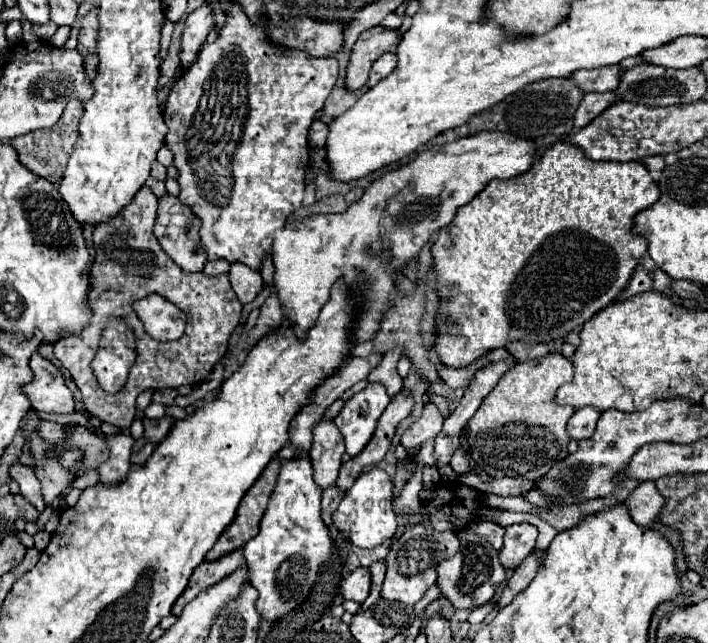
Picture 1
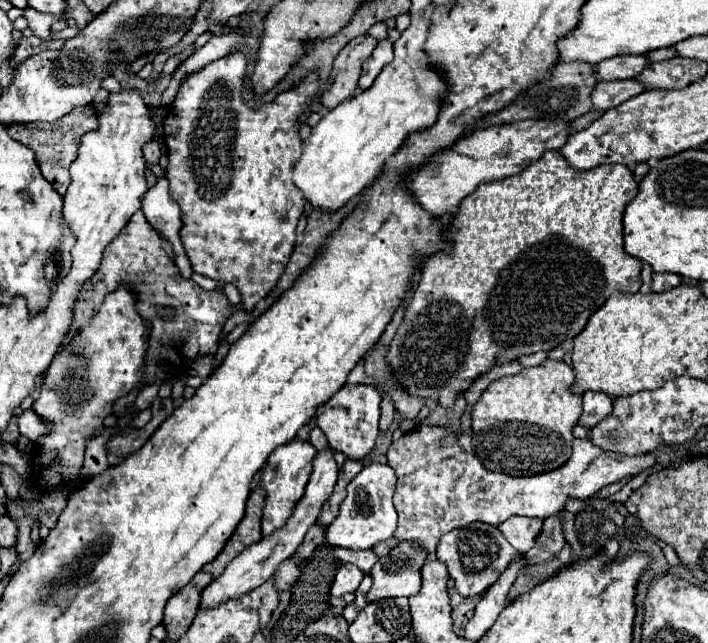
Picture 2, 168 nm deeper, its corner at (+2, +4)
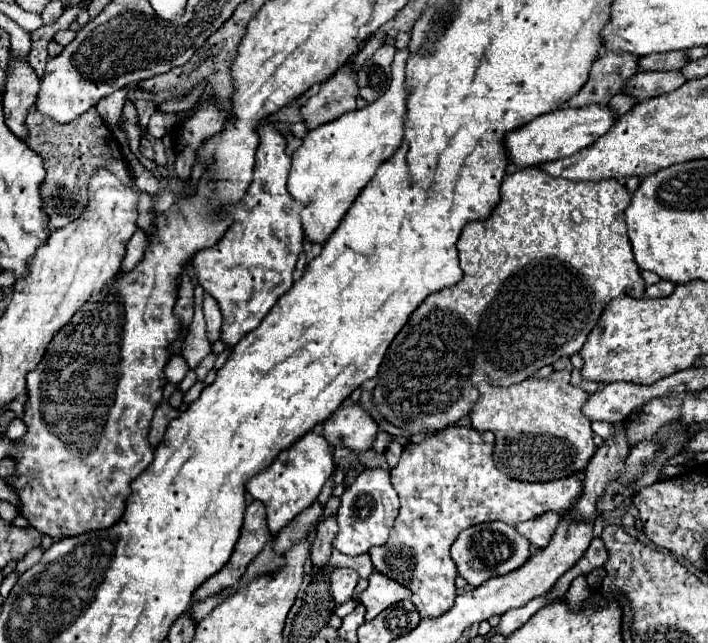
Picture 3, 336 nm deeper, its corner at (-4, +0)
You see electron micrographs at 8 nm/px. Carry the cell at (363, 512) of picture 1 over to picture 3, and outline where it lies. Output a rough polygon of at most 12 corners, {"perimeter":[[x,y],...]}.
{"perimeter":[[363,470],[341,496],[333,546],[381,546],[399,512],[389,470]]}

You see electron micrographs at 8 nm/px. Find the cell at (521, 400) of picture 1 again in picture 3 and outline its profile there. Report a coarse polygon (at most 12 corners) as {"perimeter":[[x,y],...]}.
{"perimeter":[[569,370],[481,384],[477,432],[497,468],[561,480],[595,454]]}

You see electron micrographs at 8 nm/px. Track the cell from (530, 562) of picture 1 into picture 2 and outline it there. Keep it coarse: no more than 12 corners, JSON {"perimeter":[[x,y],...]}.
{"perimeter":[[559,516],[543,520],[543,530],[525,554],[529,566],[555,558],[565,544]]}

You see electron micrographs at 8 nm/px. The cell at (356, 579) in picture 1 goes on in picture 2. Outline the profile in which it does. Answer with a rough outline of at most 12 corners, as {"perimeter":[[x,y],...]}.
{"perimeter":[[343,564],[331,588],[341,598],[355,592],[363,580],[357,566]]}

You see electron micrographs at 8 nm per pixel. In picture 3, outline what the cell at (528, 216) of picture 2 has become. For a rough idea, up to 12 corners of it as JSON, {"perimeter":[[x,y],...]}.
{"perimeter":[[537,166],[463,228],[463,280],[393,338],[373,404],[409,434],[643,298],[629,190]]}

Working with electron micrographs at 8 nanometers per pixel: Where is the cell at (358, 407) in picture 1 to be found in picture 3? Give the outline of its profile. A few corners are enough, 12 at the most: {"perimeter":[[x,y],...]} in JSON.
{"perimeter":[[359,404],[337,410],[323,424],[331,446],[371,450],[377,430]]}

